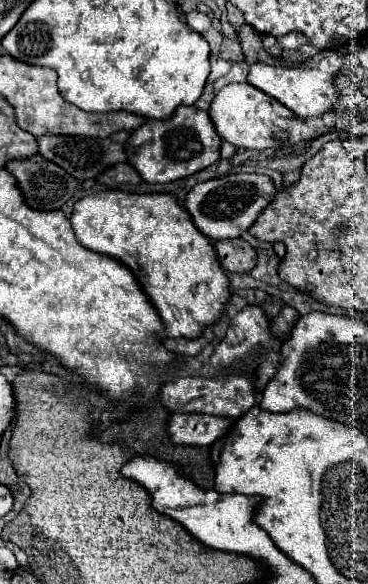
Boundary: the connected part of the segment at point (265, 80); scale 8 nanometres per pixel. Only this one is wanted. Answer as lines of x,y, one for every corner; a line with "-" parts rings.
323,50
313,60
307,62
303,68
281,68
281,66
267,66
267,64
251,64
247,82
259,88
261,92
273,96
283,106
287,106
297,116
317,116
335,108
337,102
337,88
333,84
335,76
341,72
345,56
341,52

